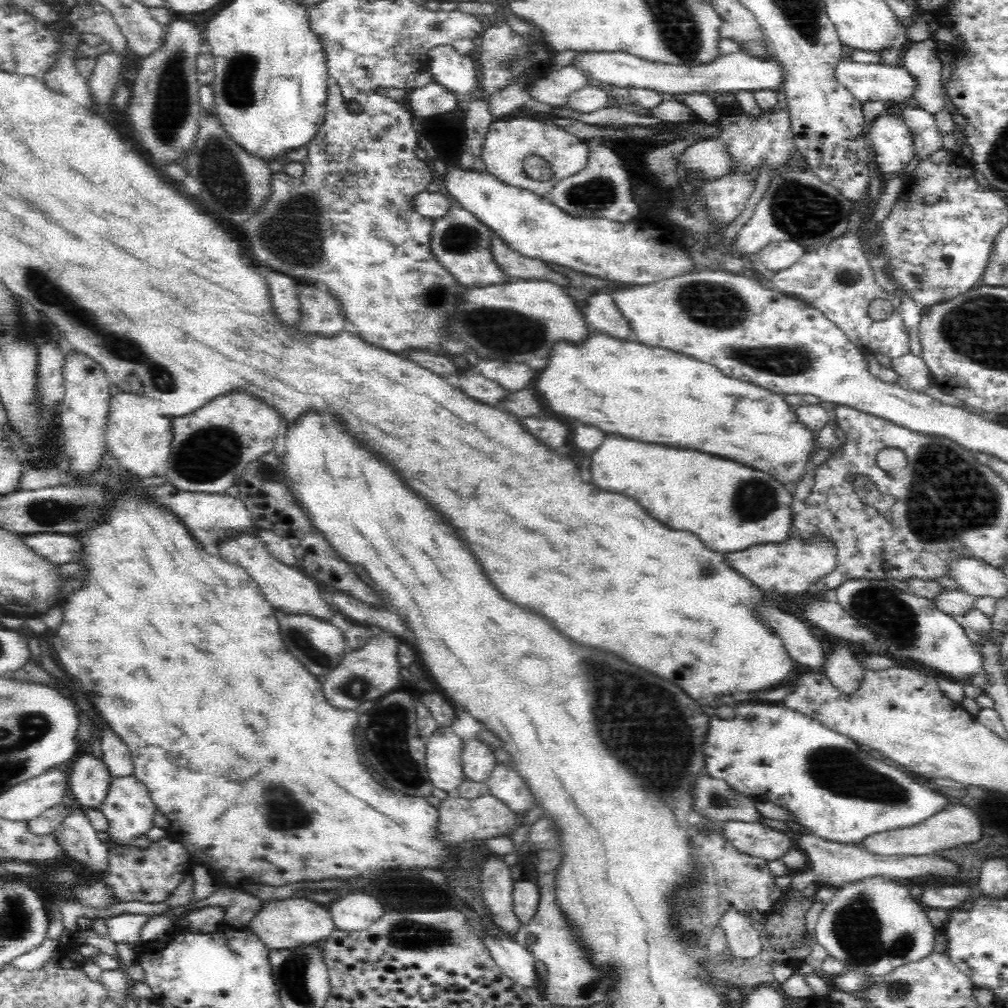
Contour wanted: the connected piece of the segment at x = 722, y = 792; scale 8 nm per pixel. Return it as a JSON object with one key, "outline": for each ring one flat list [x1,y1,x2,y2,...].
{"outline":[[702,776,696,782,696,800,691,802,694,817,706,816,715,822,740,820,762,823,753,796,746,796,730,788,725,780]]}

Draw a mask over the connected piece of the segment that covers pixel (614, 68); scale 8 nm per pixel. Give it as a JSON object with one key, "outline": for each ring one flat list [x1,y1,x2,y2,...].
{"outline":[[739,50,734,54,720,55,712,63,690,67,687,65,664,64,649,61,626,51,583,52,571,61,586,71,594,80,608,82,614,86,636,86,667,94,706,92,713,97,716,93,734,93,740,90,759,91,783,86,786,67,771,58,762,59]]}

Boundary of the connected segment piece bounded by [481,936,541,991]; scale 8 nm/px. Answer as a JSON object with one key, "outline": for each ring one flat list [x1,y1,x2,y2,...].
{"outline":[[484,936,484,945,489,949,496,964,515,983,524,988,536,988,541,991,541,979,536,973,534,962,537,958,512,937]]}

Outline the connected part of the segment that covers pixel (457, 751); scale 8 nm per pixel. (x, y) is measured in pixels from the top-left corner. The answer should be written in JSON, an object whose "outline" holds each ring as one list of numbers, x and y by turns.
{"outline":[[440,726,426,741,425,763,430,781,436,788,453,793,467,780,461,761,464,741,449,726]]}

